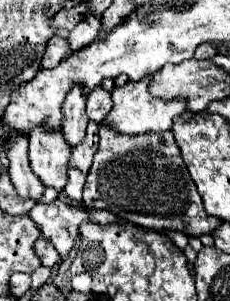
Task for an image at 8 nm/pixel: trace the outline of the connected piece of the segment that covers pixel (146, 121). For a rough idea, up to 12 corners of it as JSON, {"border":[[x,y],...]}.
{"border":[[149,78],[113,88],[101,124],[139,136],[171,130],[185,102],[161,102]]}

